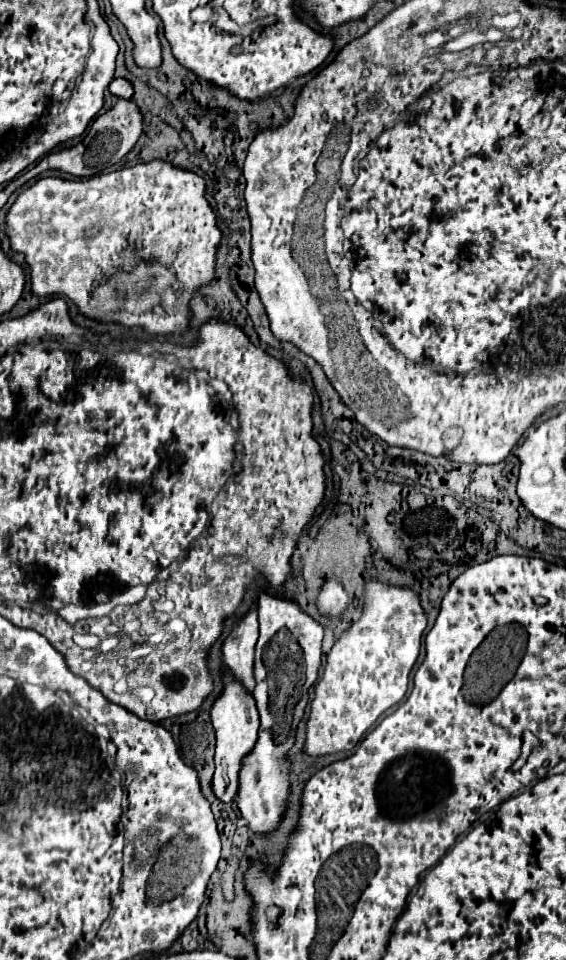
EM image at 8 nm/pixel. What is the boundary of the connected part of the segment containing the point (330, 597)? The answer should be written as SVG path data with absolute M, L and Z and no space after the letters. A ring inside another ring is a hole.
M329 579L321 585L315 605L321 615L329 619L337 619L347 611L347 591L337 579Z

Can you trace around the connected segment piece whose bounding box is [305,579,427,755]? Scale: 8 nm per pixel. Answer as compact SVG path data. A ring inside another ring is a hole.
M377 579L367 583L361 619L333 645L327 655L323 677L315 685L315 697L307 721L307 753L325 755L353 749L375 719L405 697L411 667L419 657L425 625L425 611L411 589L379 583ZM409 621L417 621L419 625L405 627Z

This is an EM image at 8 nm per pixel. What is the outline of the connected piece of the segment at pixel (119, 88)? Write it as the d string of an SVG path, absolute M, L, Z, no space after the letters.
M113 79L109 85L109 91L119 99L131 99L133 97L133 87L127 79Z

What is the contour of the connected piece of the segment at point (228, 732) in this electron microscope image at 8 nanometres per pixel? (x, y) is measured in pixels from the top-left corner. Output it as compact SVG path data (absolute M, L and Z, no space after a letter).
M225 673L225 689L217 697L213 709L211 709L211 721L217 733L217 749L215 749L215 775L213 775L213 793L223 803L233 803L239 791L239 771L243 765L243 759L253 751L257 743L257 731L259 731L259 715L253 697L247 697L239 685L235 685L235 677L231 673Z

